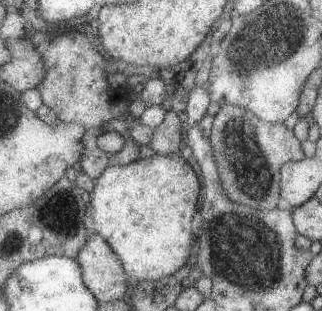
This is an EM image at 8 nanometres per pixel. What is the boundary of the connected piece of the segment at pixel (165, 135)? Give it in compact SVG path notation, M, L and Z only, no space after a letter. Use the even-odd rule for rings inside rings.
M166 111L163 121L154 127L154 132L149 147L155 154L173 155L179 154L179 143L181 143L181 124L177 115L172 111Z

